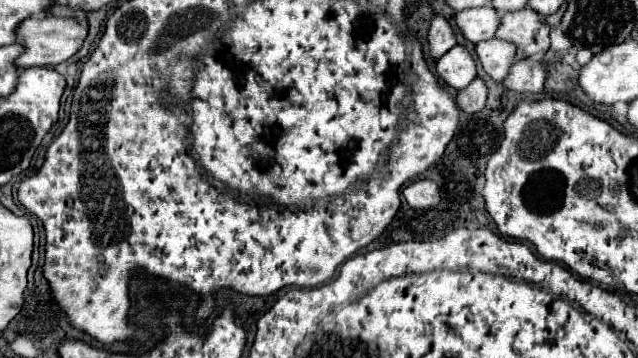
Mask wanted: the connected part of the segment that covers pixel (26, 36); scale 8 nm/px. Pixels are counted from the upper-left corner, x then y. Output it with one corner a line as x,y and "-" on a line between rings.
44,16
44,18
26,18
18,28
16,28
16,38
18,42
24,42
24,54
16,58
16,68
32,68
32,66
44,66
44,68
54,68
56,64
68,60
72,54
76,54
86,38
88,28
80,26
76,20
68,18
54,18
54,16

